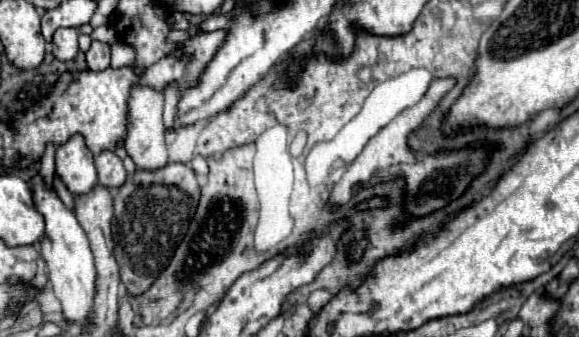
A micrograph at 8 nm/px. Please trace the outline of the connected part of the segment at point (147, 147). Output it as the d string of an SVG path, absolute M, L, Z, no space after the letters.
M133 87L129 99L129 127L125 137L125 151L135 161L137 167L147 171L157 171L167 165L167 149L165 149L165 127L163 127L163 95L149 87Z

